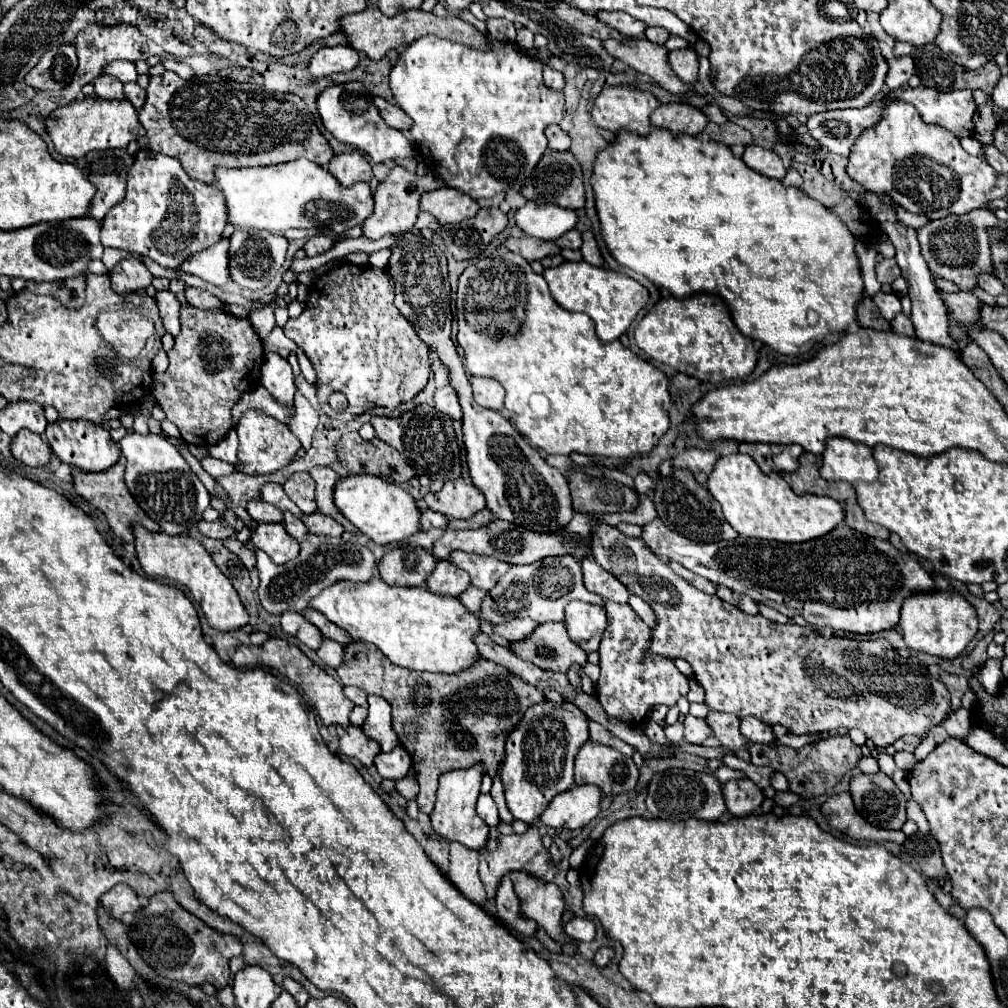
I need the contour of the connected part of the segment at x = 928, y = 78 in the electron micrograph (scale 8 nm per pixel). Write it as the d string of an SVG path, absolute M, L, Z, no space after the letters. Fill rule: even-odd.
M935 43L913 47L911 57L915 61L915 71L921 83L933 87L935 91L981 89L991 95L1001 77L999 65L995 61L989 61L979 71L971 71L953 63L947 55L941 53L941 49Z

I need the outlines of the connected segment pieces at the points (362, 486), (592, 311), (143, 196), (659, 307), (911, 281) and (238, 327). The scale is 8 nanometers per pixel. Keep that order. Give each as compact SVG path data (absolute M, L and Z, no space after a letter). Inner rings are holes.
M349 475L341 477L333 487L333 503L361 533L377 545L399 543L419 529L419 509L415 499L395 483L383 481L377 475Z
M563 261L559 267L545 269L543 277L549 285L549 291L553 299L567 311L581 311L587 313L597 327L597 335L601 341L613 341L619 339L625 329L631 325L639 309L647 303L649 293L647 289L637 283L635 279L615 273L611 269L593 267L585 261Z
M141 149L129 169L125 199L101 221L101 243L105 247L151 257L161 267L175 269L189 255L199 253L221 239L221 231L227 225L227 209L223 201L225 197L217 187L191 179L179 161ZM169 227L171 237L167 239Z
M697 293L683 301L675 297L659 299L637 325L635 341L651 359L709 383L743 379L755 369L757 363L753 341L739 333L723 299L707 293Z
M863 193L863 199L865 203L869 205L869 211L873 215L873 219L879 223L879 229L887 233L887 237L891 239L891 243L895 245L897 249L897 255L895 255L895 261L897 265L901 267L901 275L903 279L907 281L909 285L909 297L911 297L911 303L913 303L913 311L911 311L911 319L913 319L913 325L915 325L915 335L919 341L925 341L925 343L935 343L935 345L943 345L955 353L959 353L959 347L957 343L951 339L949 335L949 315L947 315L947 307L943 305L943 301L939 299L937 291L935 291L935 281L933 281L933 275L929 273L927 269L927 263L925 259L921 257L921 251L919 251L919 241L917 241L917 233L915 229L911 227L905 227L901 225L897 219L895 219L895 213L891 209L893 201L889 197L879 197L875 193Z
M191 305L181 307L181 333L175 337L165 373L153 377L151 393L165 417L177 425L181 439L189 445L211 447L233 427L231 407L241 393L253 389L261 377L261 347L249 319L227 315L225 311L199 311Z

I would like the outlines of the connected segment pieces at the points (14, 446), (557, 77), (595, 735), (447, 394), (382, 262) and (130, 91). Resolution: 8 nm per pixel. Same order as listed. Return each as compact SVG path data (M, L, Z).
M27 429L19 431L11 441L11 453L15 459L23 461L29 467L43 467L51 459L51 447L47 441L41 439L41 435L31 433Z
M545 63L545 67L543 67L543 81L545 81L547 87L551 87L555 91L563 91L563 87L565 87L563 73L557 71L557 69L553 69L549 63Z
M589 721L589 731L591 731L593 741L599 741L603 745L621 745L621 739L615 737L607 727L603 727L597 721Z
M449 385L435 391L435 409L439 409L439 413L443 411L443 415L449 415L453 421L461 419L461 407L457 395L455 391L451 391Z
M383 249L383 251L377 251L377 253L371 253L369 255L369 265L371 265L371 269L375 267L375 269L383 269L385 265L387 265L387 261L389 261L389 249Z
M127 83L125 85L125 99L133 103L133 107L139 111L145 103L145 89L141 89L137 83Z

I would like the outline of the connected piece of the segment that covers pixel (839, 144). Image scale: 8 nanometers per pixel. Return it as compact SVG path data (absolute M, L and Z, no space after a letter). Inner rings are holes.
M873 101L863 109L837 109L817 113L807 119L807 131L827 151L849 155L851 145L855 143L859 133L879 121L879 109L879 101Z

